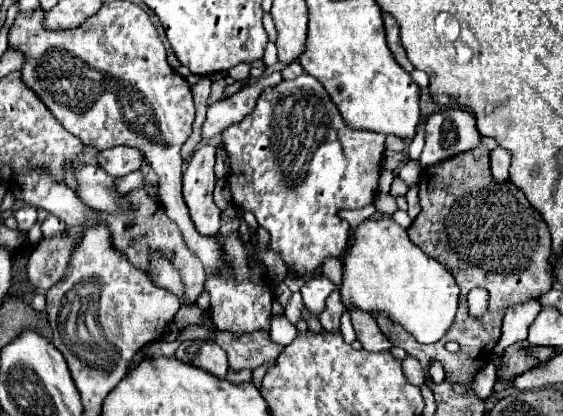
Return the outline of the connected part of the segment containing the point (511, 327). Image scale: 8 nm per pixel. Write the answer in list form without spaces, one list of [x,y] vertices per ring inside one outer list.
[[[533,298],[531,302],[527,300],[527,304],[517,304],[517,306],[509,308],[503,318],[503,334],[497,342],[497,346],[493,348],[493,352],[499,354],[507,346],[527,340],[527,328],[537,318],[539,310],[541,310],[541,298]]]

